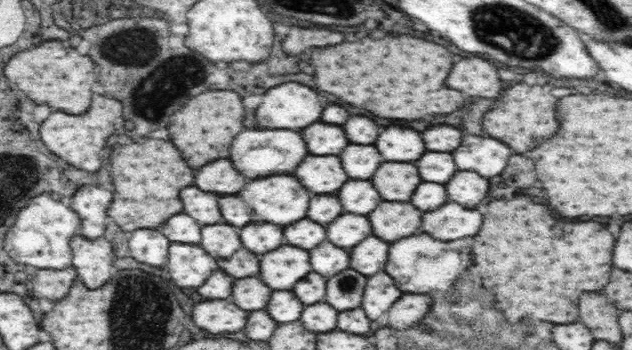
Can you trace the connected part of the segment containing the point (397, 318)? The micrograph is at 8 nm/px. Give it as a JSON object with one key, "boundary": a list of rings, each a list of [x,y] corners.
{"boundary":[[[404,293],[377,322],[380,326],[405,332],[411,326],[421,324],[431,310],[433,310],[433,298],[428,294]]]}

